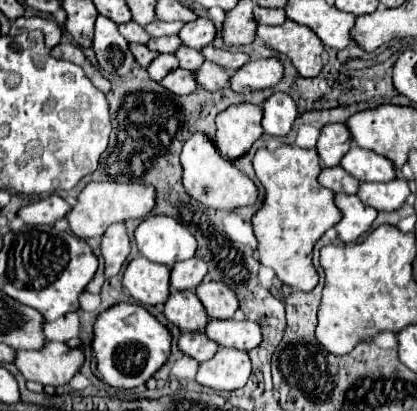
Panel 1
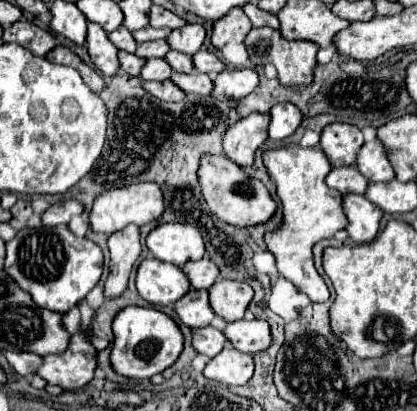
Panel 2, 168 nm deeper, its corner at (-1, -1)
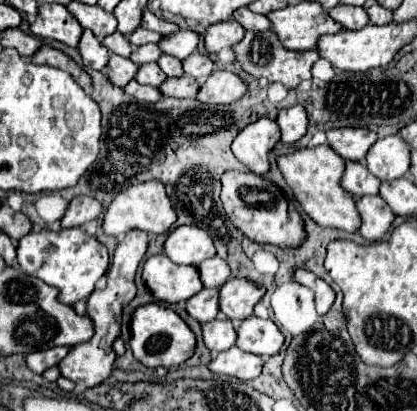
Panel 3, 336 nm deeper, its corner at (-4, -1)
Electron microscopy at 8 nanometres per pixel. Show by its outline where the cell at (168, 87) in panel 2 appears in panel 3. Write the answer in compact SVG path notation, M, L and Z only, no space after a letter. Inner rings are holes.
M133 79L133 81L129 81L129 83L125 85L125 93L127 93L127 95L131 95L133 99L141 101L141 103L157 103L159 99L163 99L163 93L161 93L161 89L159 89L159 87L141 85L141 83L137 83L135 79Z

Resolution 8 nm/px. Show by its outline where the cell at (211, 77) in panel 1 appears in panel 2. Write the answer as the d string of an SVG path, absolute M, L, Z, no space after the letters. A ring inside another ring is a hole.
M172 73L170 77L186 95L210 95L212 93L212 77L210 75L204 75L204 73L190 73L190 75L184 75L184 73Z

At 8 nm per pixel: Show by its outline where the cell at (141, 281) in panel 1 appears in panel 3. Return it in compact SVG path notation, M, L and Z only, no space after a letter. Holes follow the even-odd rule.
M163 253L153 255L143 265L143 281L151 295L163 303L187 301L203 289L197 267L175 265Z

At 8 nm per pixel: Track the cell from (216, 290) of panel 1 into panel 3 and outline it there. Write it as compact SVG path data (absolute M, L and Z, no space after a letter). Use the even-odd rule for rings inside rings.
M229 279L219 291L219 309L231 321L243 321L253 315L253 307L265 295L265 289L247 279Z

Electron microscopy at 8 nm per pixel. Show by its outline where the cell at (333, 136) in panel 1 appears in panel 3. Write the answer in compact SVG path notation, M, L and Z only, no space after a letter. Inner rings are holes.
M329 129L327 131L327 143L331 149L335 149L337 155L341 155L345 161L365 161L365 153L369 147L377 141L377 133L369 129Z

